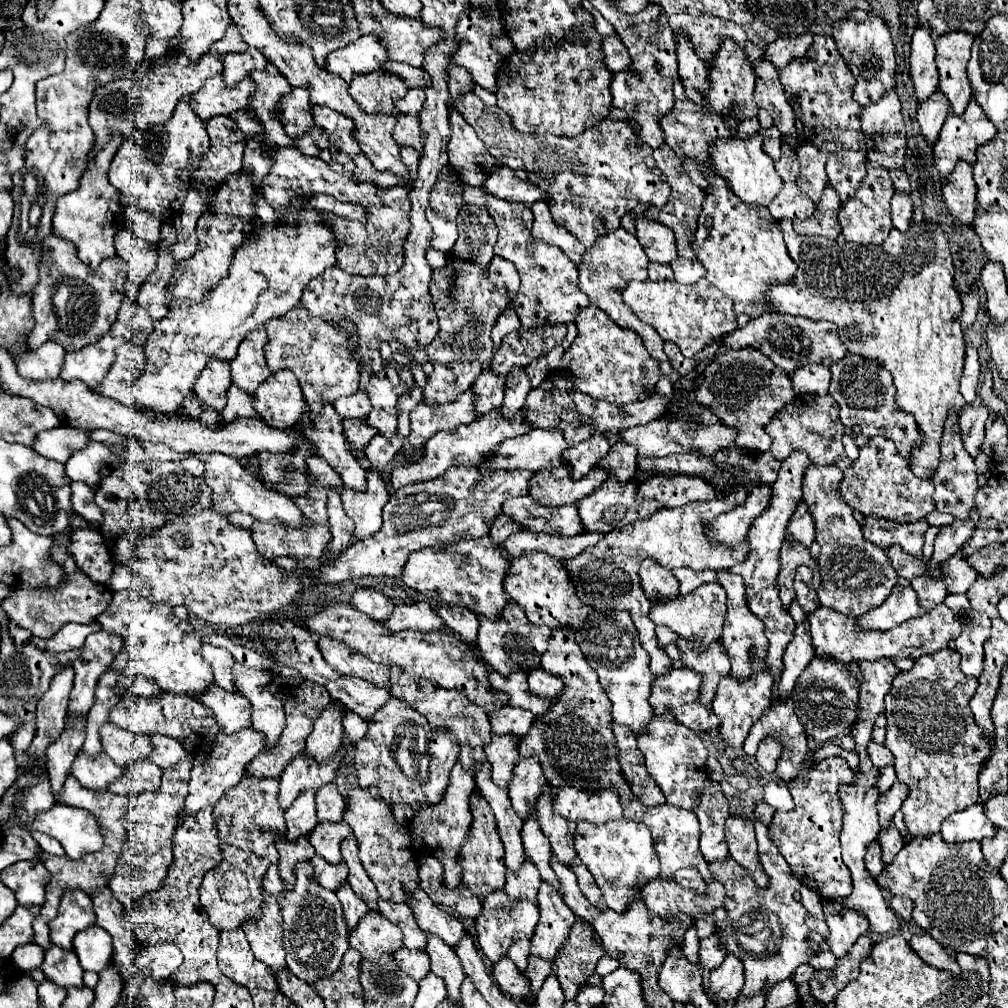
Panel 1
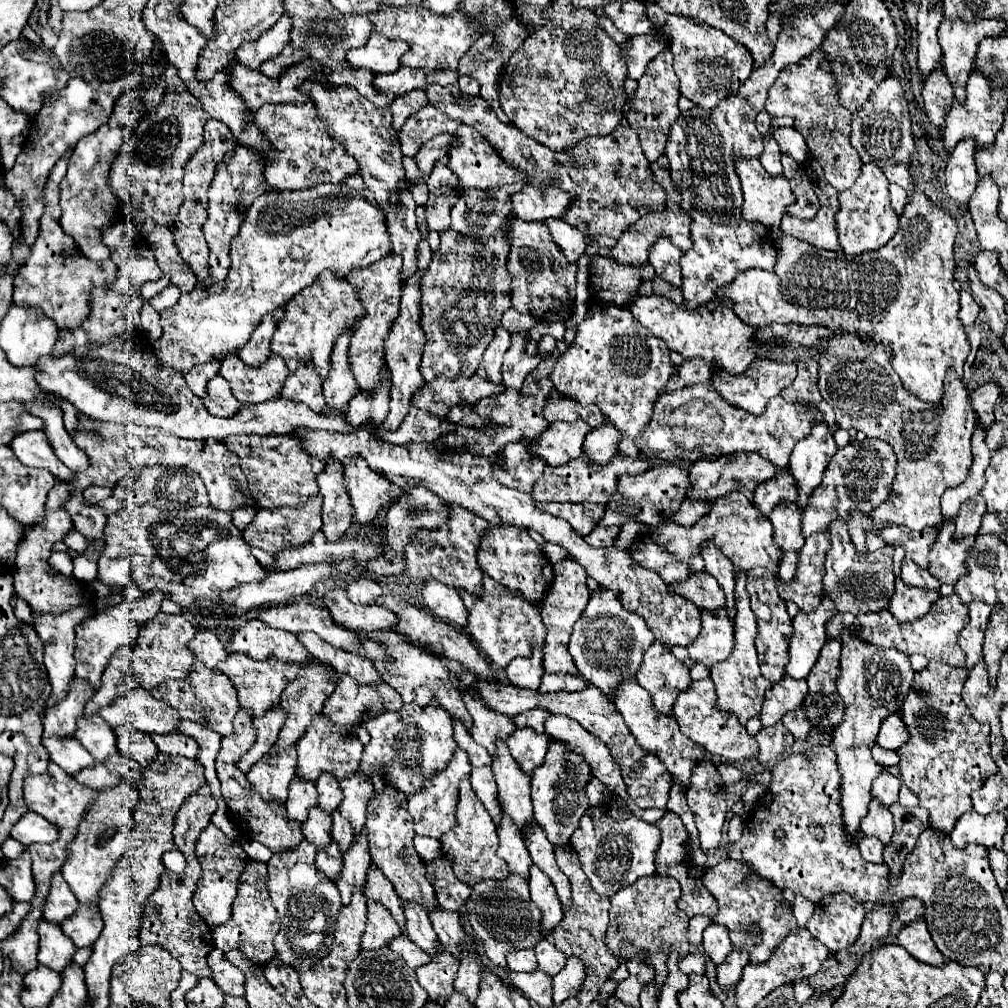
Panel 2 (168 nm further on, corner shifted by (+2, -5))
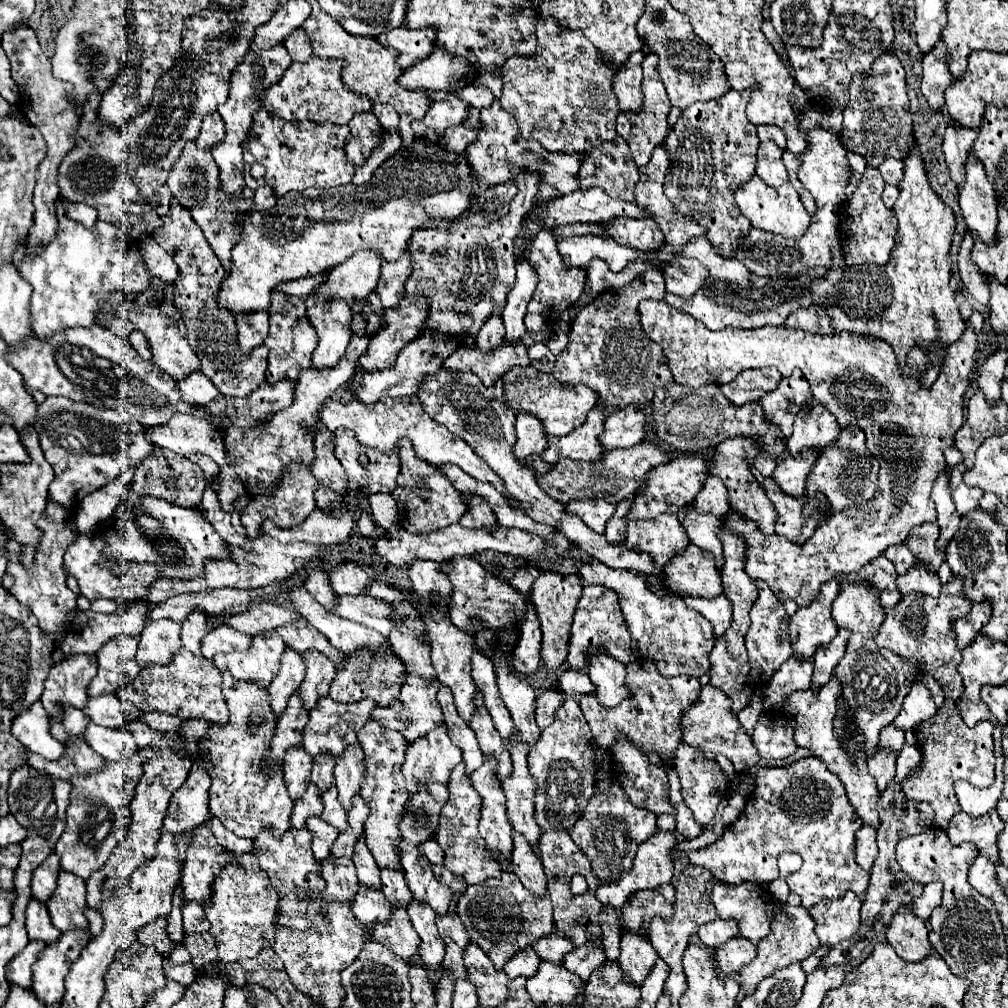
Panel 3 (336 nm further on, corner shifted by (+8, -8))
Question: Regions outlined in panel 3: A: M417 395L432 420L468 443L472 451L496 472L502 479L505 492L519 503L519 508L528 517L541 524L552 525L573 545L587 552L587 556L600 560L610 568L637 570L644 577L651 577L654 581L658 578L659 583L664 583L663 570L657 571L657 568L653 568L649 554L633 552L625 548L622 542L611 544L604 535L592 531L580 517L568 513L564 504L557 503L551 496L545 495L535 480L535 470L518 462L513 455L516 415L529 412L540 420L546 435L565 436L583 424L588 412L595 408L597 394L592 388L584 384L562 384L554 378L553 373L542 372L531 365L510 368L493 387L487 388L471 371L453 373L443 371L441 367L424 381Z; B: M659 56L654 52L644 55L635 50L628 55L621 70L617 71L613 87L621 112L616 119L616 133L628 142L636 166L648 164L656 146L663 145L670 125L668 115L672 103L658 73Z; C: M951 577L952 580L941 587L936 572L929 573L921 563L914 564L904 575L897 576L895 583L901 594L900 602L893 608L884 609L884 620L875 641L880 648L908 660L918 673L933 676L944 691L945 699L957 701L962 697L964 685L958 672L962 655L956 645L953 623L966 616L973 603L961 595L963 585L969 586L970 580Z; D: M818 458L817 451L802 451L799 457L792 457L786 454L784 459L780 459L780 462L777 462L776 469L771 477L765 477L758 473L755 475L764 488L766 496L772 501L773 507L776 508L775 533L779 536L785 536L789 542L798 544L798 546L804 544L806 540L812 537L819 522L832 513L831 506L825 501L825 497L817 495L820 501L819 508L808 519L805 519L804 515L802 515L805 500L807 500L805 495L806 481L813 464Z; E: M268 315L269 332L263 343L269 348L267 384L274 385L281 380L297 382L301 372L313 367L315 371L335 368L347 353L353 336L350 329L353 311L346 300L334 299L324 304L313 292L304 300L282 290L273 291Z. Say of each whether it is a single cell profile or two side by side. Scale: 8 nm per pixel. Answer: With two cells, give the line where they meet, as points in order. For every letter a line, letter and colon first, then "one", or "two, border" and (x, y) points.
A: two, border (503, 377), (501, 398), (517, 414)
B: two, border (645, 55), (641, 62), (642, 102), (635, 110), (621, 111)
C: two, border (941, 587), (936, 597), (914, 593), (901, 597)
D: two, border (771, 476), (772, 481), (781, 491), (795, 497), (805, 495)
E: two, border (304, 300), (306, 315), (317, 335), (316, 347), (311, 357), (313, 366)

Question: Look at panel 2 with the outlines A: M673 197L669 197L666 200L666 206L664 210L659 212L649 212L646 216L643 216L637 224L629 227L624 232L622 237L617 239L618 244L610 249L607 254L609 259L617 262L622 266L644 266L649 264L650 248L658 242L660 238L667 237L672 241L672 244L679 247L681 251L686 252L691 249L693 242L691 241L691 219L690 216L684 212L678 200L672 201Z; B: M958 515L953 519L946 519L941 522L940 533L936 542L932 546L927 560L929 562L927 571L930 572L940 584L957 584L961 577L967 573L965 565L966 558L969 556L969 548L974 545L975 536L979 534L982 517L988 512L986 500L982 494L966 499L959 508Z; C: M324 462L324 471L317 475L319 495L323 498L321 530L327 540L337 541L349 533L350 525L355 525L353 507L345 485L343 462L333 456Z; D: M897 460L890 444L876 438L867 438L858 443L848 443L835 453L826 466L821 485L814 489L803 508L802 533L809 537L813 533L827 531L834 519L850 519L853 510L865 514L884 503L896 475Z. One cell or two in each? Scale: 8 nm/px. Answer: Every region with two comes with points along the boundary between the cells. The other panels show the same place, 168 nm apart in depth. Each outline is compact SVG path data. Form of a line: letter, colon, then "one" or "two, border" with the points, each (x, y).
A: one
B: two, border (954, 518), (953, 536), (956, 539), (966, 535), (974, 536)
C: one
D: one

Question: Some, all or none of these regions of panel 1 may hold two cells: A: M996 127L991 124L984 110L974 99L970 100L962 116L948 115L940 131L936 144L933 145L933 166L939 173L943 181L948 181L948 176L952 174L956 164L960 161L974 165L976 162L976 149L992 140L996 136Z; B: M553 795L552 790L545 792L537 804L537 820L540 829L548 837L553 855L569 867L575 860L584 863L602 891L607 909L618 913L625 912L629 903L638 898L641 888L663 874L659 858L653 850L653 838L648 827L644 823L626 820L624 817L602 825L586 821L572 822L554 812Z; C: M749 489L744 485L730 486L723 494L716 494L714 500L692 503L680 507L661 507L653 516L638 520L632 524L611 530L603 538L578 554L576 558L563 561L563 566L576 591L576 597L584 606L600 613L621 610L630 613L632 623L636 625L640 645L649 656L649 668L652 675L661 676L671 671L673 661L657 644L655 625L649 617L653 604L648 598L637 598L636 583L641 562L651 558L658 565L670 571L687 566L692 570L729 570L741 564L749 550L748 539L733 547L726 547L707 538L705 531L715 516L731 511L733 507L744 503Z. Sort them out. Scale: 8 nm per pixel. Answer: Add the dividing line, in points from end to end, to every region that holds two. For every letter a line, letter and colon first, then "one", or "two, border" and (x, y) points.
A: one
B: two, border (577, 822), (573, 832), (573, 844), (577, 859)
C: one

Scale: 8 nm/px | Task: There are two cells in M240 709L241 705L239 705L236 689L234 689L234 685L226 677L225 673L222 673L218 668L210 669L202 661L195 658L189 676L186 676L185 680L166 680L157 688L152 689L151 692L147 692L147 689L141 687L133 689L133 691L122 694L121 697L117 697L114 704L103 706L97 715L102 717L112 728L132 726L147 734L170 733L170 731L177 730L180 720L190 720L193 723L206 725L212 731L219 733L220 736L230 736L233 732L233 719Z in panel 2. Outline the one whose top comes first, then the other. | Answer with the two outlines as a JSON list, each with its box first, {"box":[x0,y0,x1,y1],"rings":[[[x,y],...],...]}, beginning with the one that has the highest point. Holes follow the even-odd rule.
[{"box":[151,658,241,736],"rings":[[[195,658],[185,680],[166,680],[151,690],[152,697],[165,701],[173,709],[178,710],[181,720],[190,720],[212,729],[220,736],[230,736],[233,732],[233,719],[241,709],[238,694],[230,679],[220,669],[210,669],[202,661]]]},{"box":[97,687,181,734],"rings":[[[141,687],[117,697],[114,704],[103,706],[97,715],[102,717],[112,728],[132,726],[147,734],[164,734],[176,731],[181,720],[177,709],[173,709],[165,701],[159,701],[158,698],[152,697],[151,692],[147,692],[147,689]]]}]

